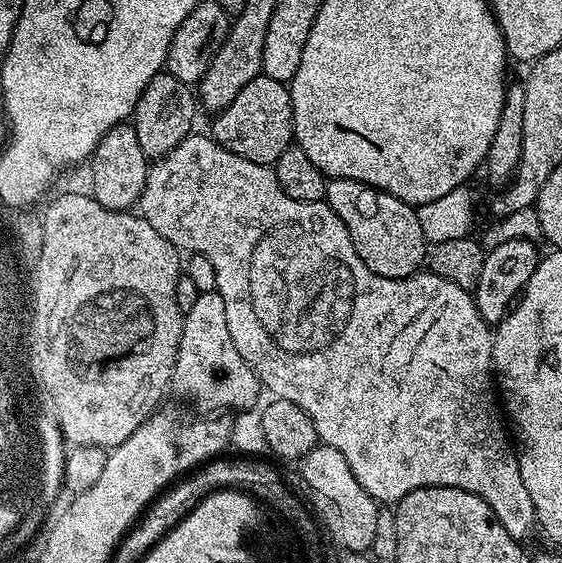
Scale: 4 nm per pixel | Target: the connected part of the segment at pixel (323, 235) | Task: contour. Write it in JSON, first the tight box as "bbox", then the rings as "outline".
{"bbox":[136,135,538,542],"outline":[[[210,135],[186,137],[175,149],[168,151],[166,157],[157,158],[149,166],[146,186],[136,209],[145,221],[152,223],[152,228],[159,235],[164,235],[164,239],[168,239],[168,243],[172,243],[179,251],[199,253],[204,255],[204,259],[212,259],[212,267],[216,271],[216,292],[224,299],[228,335],[232,335],[232,343],[236,343],[236,351],[240,351],[244,363],[254,369],[259,382],[265,388],[267,385],[274,392],[275,398],[296,403],[309,415],[318,432],[319,442],[344,455],[352,475],[356,475],[356,483],[360,483],[360,487],[364,487],[364,491],[368,491],[368,495],[372,495],[375,501],[396,503],[413,489],[437,485],[456,487],[477,493],[484,499],[484,503],[488,503],[488,507],[492,507],[496,519],[504,523],[504,531],[508,531],[508,535],[521,542],[527,540],[526,536],[536,529],[538,516],[528,495],[528,487],[524,487],[524,479],[520,479],[518,454],[511,438],[510,441],[506,438],[507,426],[496,400],[496,381],[492,376],[494,334],[491,326],[480,315],[471,290],[456,287],[456,283],[448,283],[448,279],[429,271],[419,271],[411,277],[376,275],[360,259],[360,255],[356,255],[348,227],[344,227],[344,223],[325,200],[297,201],[284,195],[271,166],[252,163],[228,151]]]}

